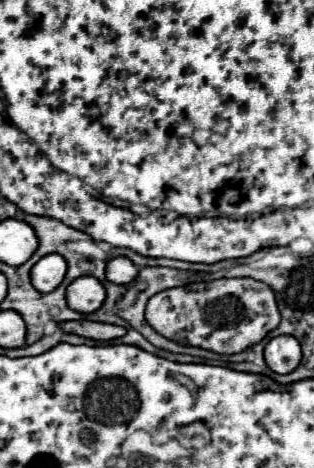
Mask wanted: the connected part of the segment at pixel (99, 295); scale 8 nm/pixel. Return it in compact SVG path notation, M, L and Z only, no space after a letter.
M81 276L67 288L67 304L81 314L93 314L103 306L105 298L105 286L93 276Z

